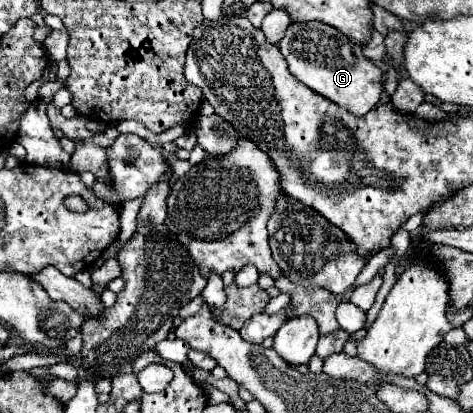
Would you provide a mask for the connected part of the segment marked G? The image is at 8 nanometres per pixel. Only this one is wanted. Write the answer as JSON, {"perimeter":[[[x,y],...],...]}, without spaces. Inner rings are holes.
{"perimeter":[[[296,21],[288,27],[278,47],[290,67],[290,73],[300,83],[336,105],[346,107],[352,115],[366,115],[380,101],[382,69],[364,57],[362,45],[356,45],[338,29],[322,21]]]}

